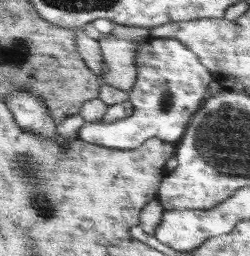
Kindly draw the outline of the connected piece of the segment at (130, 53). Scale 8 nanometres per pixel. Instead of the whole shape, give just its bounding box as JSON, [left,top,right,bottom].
[98,36,143,90]

